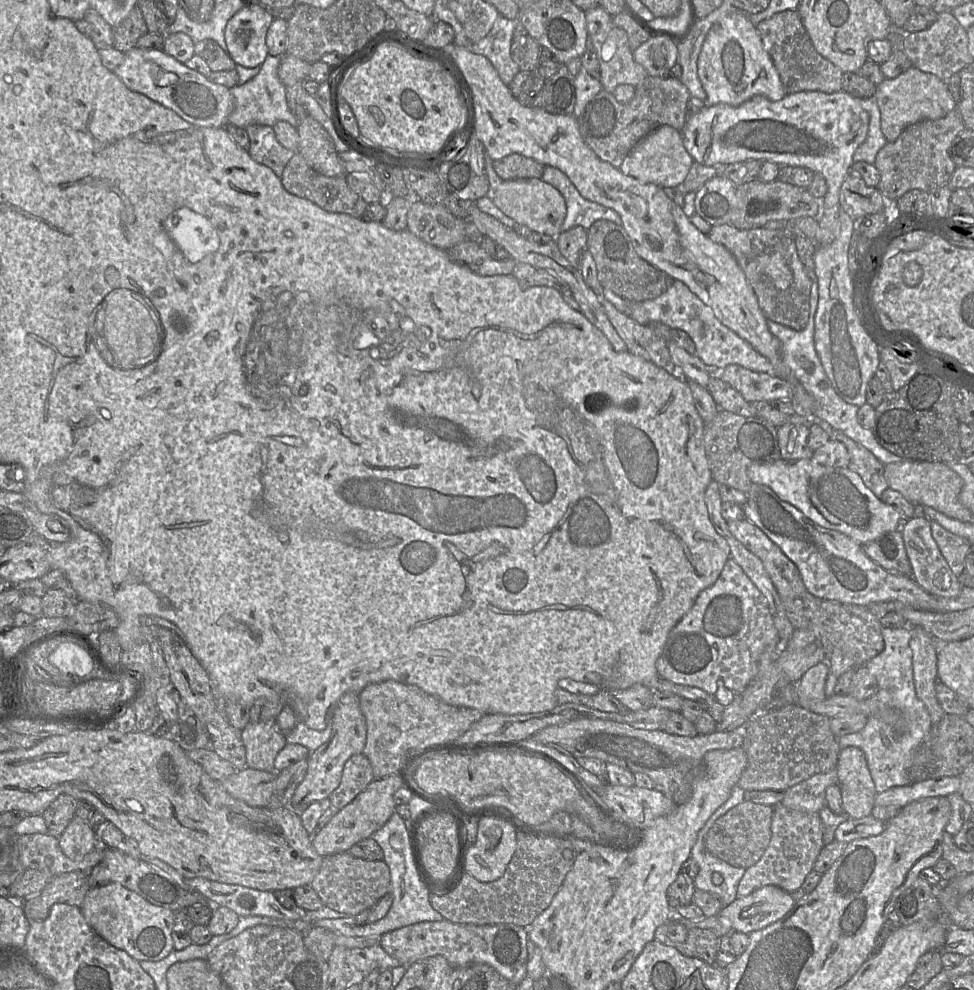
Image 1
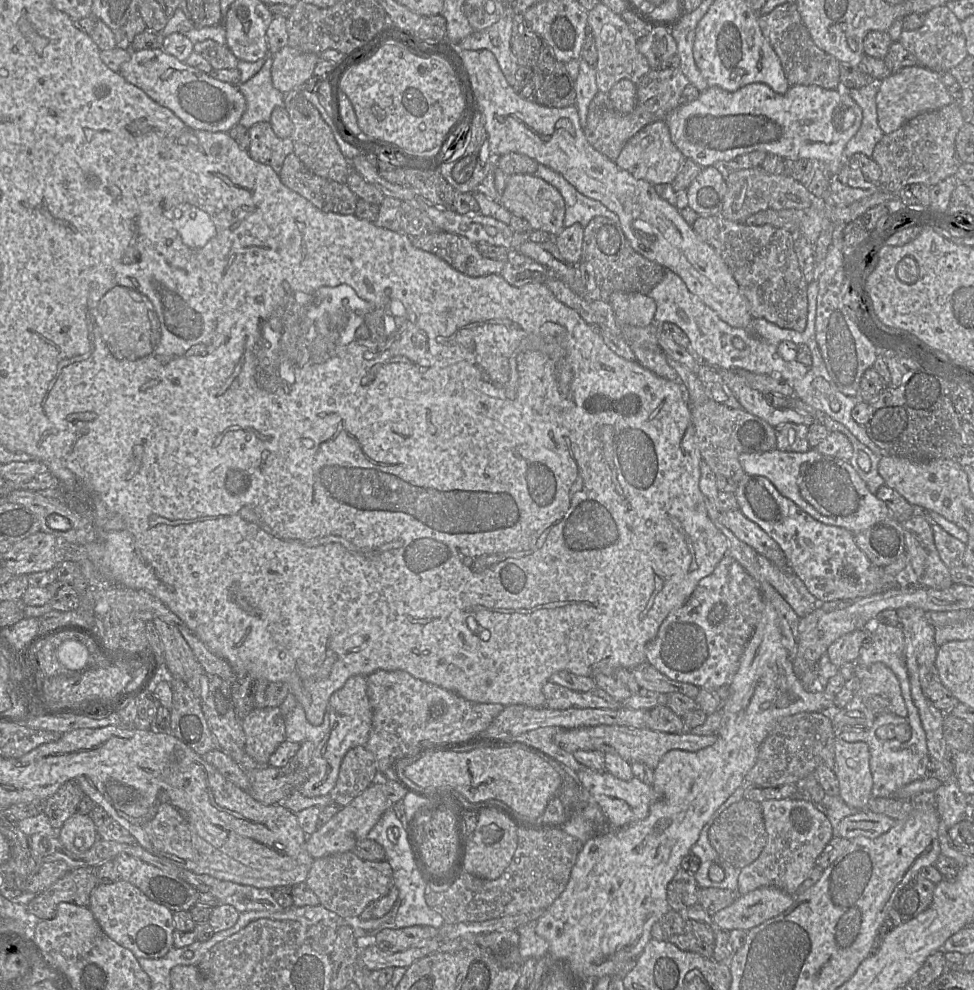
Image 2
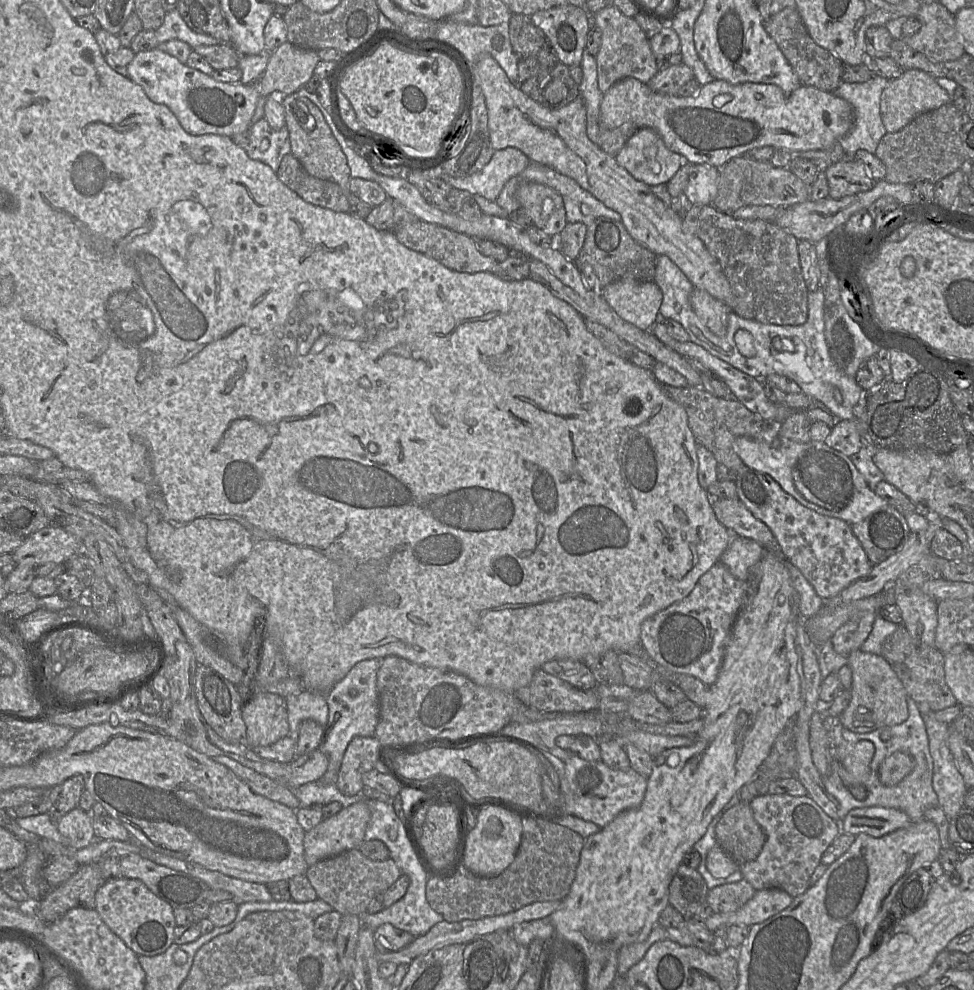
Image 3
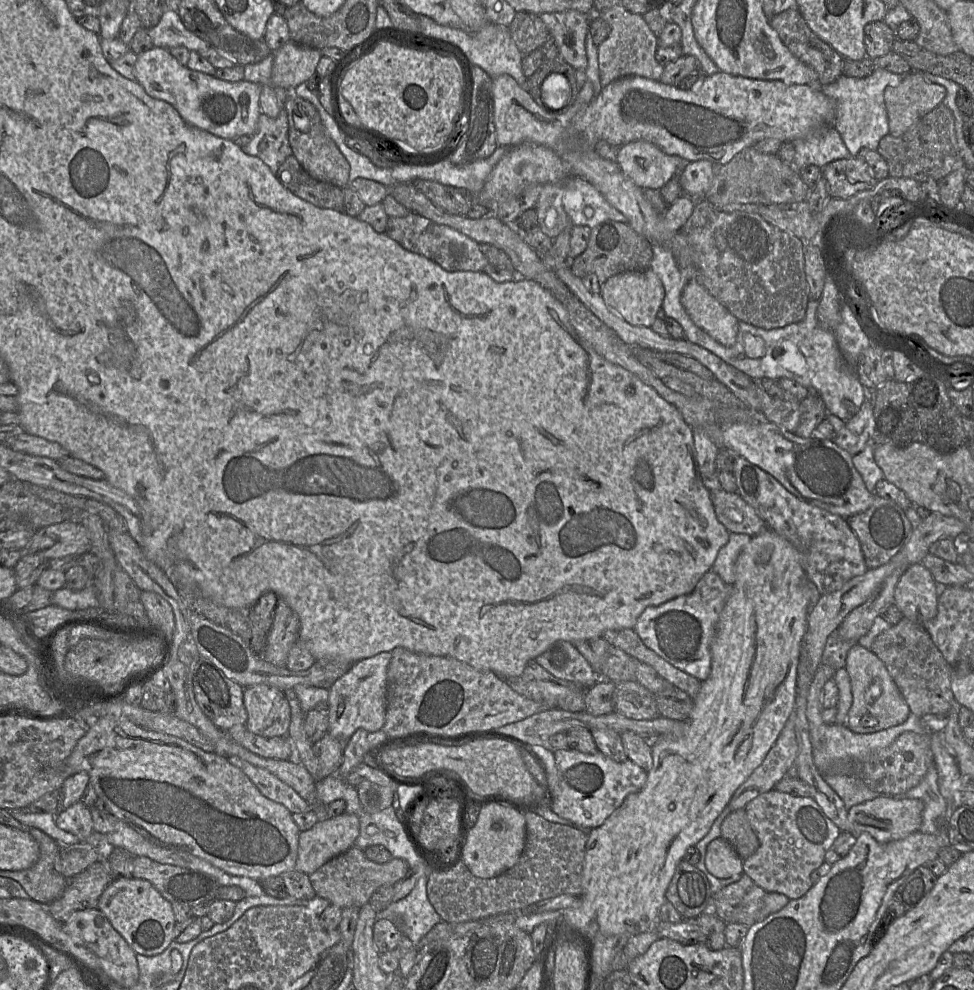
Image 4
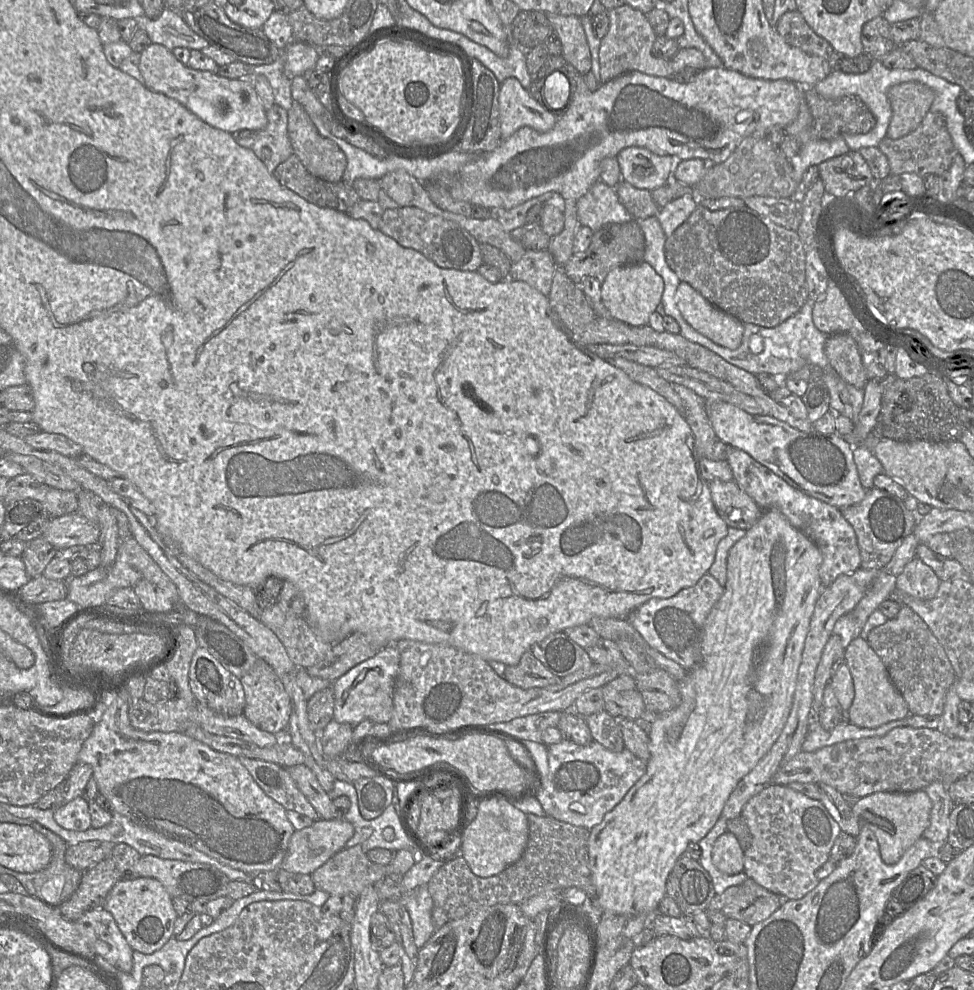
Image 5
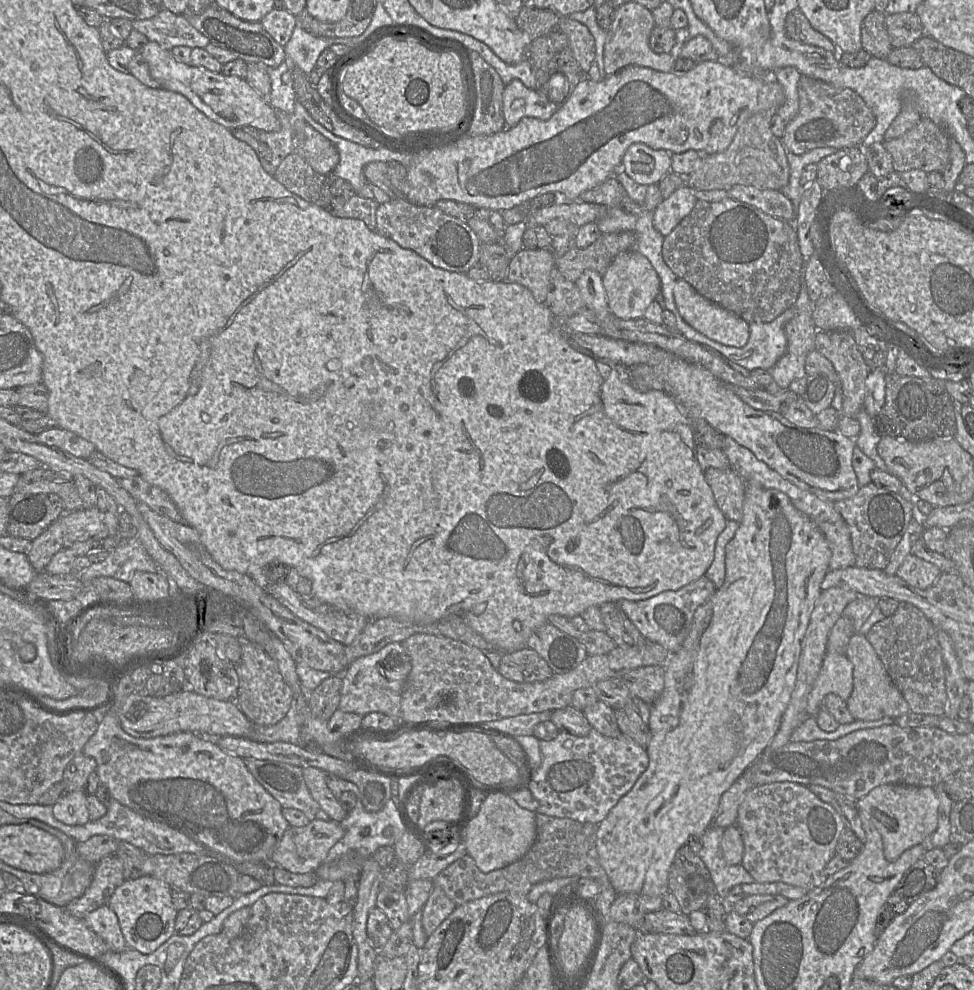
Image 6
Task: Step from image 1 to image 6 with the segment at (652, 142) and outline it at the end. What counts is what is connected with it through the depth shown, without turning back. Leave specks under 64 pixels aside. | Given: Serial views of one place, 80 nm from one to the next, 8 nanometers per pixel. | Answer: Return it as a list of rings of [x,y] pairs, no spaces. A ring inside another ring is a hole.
[[[634,143],[626,150],[621,166],[636,183],[649,186],[659,183],[670,172],[672,154],[675,153]]]

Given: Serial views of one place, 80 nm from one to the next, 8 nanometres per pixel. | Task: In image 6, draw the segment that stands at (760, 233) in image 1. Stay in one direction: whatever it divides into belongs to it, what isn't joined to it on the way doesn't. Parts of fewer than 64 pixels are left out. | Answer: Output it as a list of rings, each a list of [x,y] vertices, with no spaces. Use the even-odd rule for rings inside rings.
[[[725,198],[719,202],[698,200],[690,212],[673,230],[664,238],[662,257],[668,267],[678,278],[688,282],[699,294],[724,309],[736,314],[748,323],[768,323],[792,307],[796,302],[803,284],[804,260],[800,251],[795,221],[787,222],[772,217],[750,204]]]

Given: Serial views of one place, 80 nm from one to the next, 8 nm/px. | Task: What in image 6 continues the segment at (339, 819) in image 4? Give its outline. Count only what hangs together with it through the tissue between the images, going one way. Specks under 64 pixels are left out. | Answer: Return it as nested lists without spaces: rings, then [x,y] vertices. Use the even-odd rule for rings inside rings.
[[[315,819],[302,827],[289,826],[285,830],[281,840],[275,846],[270,857],[270,862],[292,873],[305,874],[315,872],[317,868],[324,863],[329,850],[344,834],[345,830],[340,822],[331,819],[328,821]]]

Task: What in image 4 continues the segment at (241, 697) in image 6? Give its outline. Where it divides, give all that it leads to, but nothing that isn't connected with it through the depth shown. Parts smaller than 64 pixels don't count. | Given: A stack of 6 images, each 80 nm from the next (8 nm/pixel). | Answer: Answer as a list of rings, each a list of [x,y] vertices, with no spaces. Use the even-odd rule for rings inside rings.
[[[266,684],[244,688],[247,729],[259,736],[286,736],[290,725],[290,706],[284,691]]]

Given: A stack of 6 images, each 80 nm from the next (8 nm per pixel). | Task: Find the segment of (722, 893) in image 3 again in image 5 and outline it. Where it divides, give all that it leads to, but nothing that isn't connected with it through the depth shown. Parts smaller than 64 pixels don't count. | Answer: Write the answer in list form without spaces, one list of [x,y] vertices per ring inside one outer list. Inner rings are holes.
[[[748,878],[721,911],[726,918],[739,920],[752,927],[775,912],[783,899]]]

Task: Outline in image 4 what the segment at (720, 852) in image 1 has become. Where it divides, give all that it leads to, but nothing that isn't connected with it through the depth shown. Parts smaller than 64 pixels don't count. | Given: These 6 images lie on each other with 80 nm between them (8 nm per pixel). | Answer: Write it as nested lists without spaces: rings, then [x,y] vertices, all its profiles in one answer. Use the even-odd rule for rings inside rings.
[[[745,808],[731,811],[721,824],[721,837],[725,839],[743,860],[759,848],[759,839],[753,830]]]

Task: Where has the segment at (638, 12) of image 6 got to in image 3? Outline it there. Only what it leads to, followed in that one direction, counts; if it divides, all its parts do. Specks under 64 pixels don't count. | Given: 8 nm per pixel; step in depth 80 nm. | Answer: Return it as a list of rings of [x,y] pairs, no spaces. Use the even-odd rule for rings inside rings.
[[[614,5],[591,16],[592,24],[601,32],[601,46],[596,55],[597,81],[601,92],[605,93],[614,83],[625,78],[635,78],[645,84],[649,82],[659,69],[649,39],[635,19],[623,15]]]

